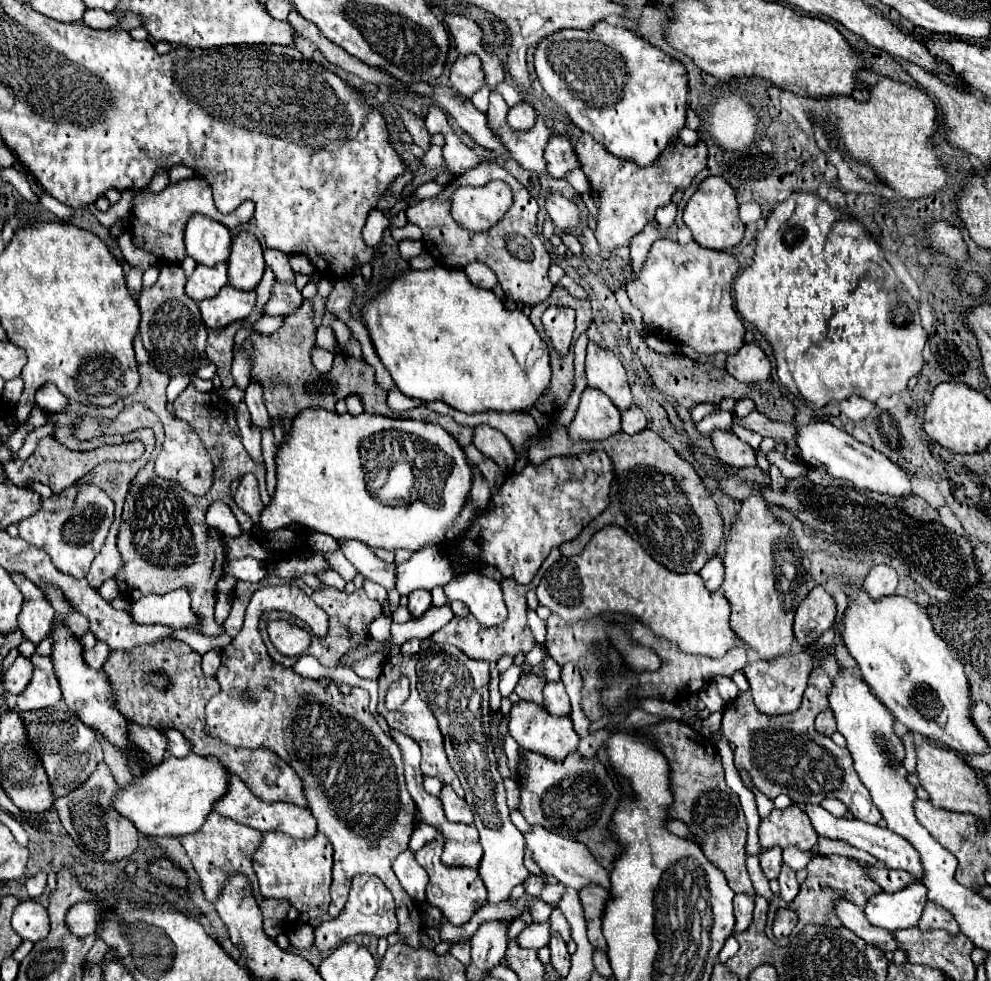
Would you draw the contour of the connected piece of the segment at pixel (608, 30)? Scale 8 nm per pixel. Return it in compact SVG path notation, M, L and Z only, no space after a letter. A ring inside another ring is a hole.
M600 22L592 30L558 30L542 38L536 46L534 68L546 94L566 110L576 128L592 134L594 140L608 148L612 154L642 168L652 166L668 148L668 144L678 140L680 130L686 126L686 68L682 66L682 62L670 58L666 52L626 28Z

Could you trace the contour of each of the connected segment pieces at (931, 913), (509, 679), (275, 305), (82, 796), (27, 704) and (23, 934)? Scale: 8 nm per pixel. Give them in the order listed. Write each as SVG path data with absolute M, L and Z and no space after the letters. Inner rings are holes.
M927 901L922 917L918 923L920 930L936 930L936 928L944 928L950 934L958 934L960 928L954 920L954 916L948 910L942 910L938 904Z
M512 665L500 674L499 691L502 696L509 696L515 689L522 672L521 667Z
M276 280L274 290L272 290L272 298L266 304L266 314L288 316L288 314L296 312L302 306L302 302L304 302L304 298L294 284L282 284Z
M100 762L96 772L80 786L80 790L70 792L68 796L54 802L62 826L74 838L74 844L92 862L118 862L122 858L128 858L138 846L138 832L134 824L130 820L124 820L122 816L112 816L112 812L108 812L108 800L112 800L116 788L118 784L114 782L108 766Z
M34 666L34 674L30 684L22 694L18 694L18 708L24 710L40 710L48 706L56 706L62 700L60 684L54 674L48 674Z
M34 900L20 902L20 906L12 916L12 928L22 940L30 940L30 942L44 940L50 932L46 908Z

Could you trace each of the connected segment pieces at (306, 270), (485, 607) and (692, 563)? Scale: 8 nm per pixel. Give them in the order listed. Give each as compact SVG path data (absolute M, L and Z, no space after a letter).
M290 256L288 262L290 262L290 266L294 268L296 274L304 274L304 276L314 274L314 266L312 266L312 262L306 260L306 256Z
M468 572L456 576L454 580L448 582L448 586L444 586L444 594L448 596L450 602L454 600L464 602L484 628L502 624L506 620L508 610L502 588L496 580L484 574Z
M644 430L638 434L618 432L600 442L572 442L572 440L540 440L530 448L530 462L540 464L560 454L580 454L590 450L604 450L614 462L614 482L610 490L610 506L592 520L572 542L560 546L564 556L580 554L594 532L604 526L616 524L624 528L642 548L664 568L686 574L700 572L702 566L718 556L720 546L726 538L726 526L722 522L718 504L706 490L704 482L668 442L656 432Z

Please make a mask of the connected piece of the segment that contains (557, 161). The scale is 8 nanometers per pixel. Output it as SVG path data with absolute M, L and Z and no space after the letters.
M550 136L548 148L544 150L544 158L548 162L548 174L552 178L566 178L568 172L582 168L576 150L566 136Z

